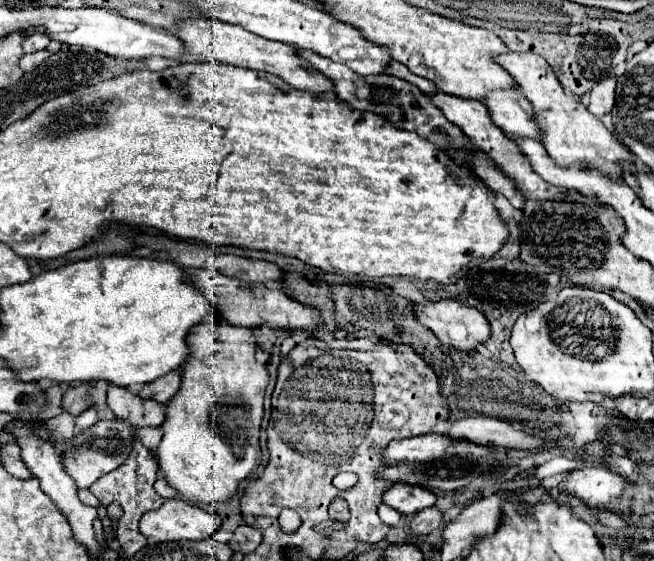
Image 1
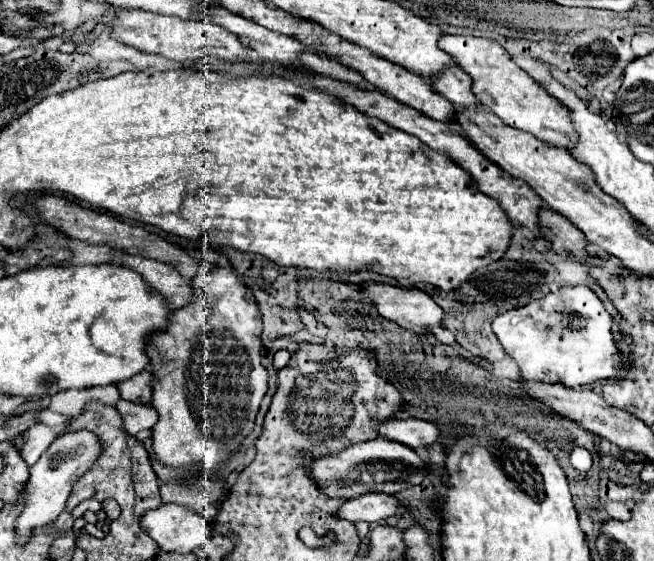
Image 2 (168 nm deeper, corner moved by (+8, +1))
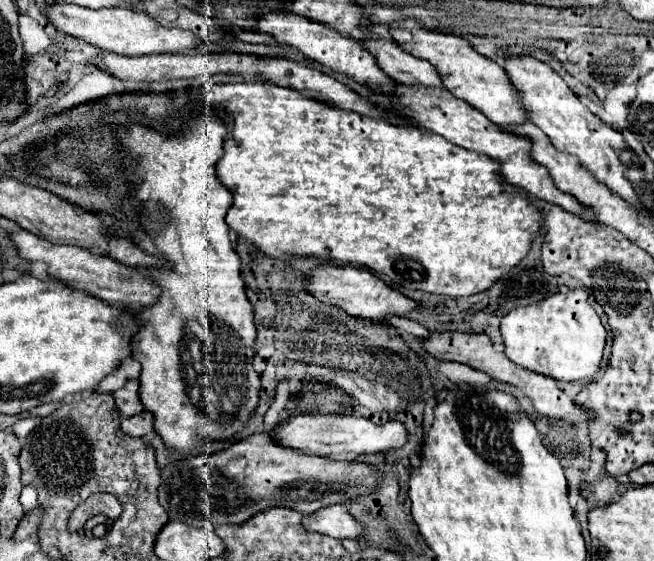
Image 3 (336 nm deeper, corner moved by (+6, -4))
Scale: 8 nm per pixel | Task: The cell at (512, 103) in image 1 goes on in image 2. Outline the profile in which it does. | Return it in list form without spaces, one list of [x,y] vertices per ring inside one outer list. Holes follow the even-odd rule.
[[[448,68],[432,82],[434,90],[446,96],[452,104],[460,108],[482,108],[472,92],[472,84],[474,82],[470,80],[470,76],[466,76],[466,72],[462,72],[460,68]]]

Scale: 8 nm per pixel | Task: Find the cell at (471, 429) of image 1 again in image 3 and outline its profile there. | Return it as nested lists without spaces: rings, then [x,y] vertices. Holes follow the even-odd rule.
[[[304,413],[284,419],[276,425],[270,435],[278,445],[288,449],[298,449],[302,453],[314,453],[322,457],[336,457],[336,459],[356,459],[364,453],[380,453],[390,447],[402,447],[406,443],[406,429],[398,421],[388,421],[386,425],[374,425],[372,421],[360,415],[324,415],[324,413]]]

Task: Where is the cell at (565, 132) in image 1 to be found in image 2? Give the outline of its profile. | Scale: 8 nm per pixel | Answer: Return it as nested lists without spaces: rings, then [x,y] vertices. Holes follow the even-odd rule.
[[[444,34],[438,46],[448,54],[452,54],[454,60],[460,64],[460,68],[472,76],[474,94],[502,122],[518,130],[526,130],[546,144],[554,144],[562,148],[570,148],[570,144],[578,140],[578,132],[574,132],[574,122],[570,122],[570,112],[566,112],[566,108],[562,108],[532,76],[528,76],[512,60],[508,50],[502,48],[498,42],[476,38],[476,36]]]

